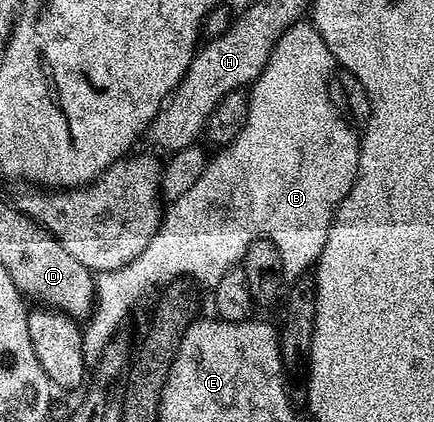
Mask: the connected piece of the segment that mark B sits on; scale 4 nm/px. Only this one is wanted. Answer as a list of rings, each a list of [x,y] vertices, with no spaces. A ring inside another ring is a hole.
[[[298,21],[281,36],[272,49],[266,68],[250,87],[248,115],[242,132],[238,132],[229,146],[216,155],[213,153],[208,159],[206,172],[198,176],[198,184],[193,184],[165,209],[158,232],[154,240],[146,244],[142,256],[130,260],[126,268],[114,268],[114,272],[95,275],[96,305],[82,326],[85,367],[94,368],[100,363],[106,344],[117,335],[116,328],[127,320],[128,313],[152,289],[155,291],[181,276],[218,279],[230,268],[239,267],[246,256],[246,248],[259,238],[269,238],[274,248],[278,248],[285,279],[305,277],[315,267],[336,210],[354,184],[360,159],[357,131],[334,108],[328,95],[328,81],[333,73],[334,59],[330,48],[326,48],[311,21]]]

